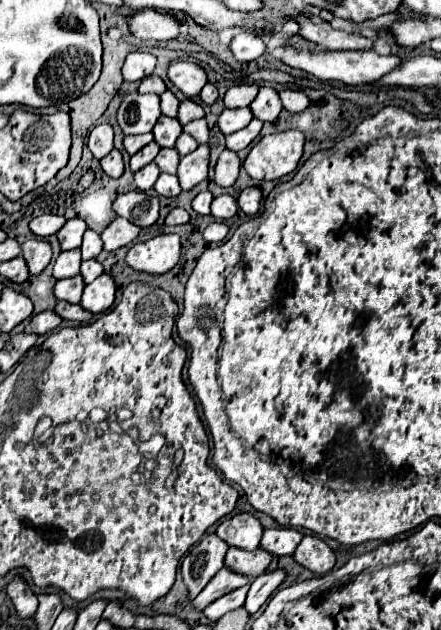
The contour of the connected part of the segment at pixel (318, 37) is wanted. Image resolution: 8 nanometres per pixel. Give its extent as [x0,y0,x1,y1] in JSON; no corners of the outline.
[296,16,374,50]

